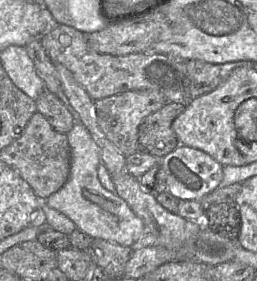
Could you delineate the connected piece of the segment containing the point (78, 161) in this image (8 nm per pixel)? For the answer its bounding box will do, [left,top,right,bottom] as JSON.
[45,122,145,247]

